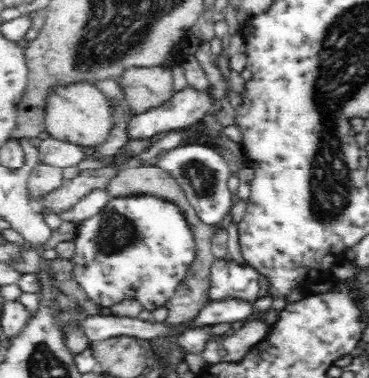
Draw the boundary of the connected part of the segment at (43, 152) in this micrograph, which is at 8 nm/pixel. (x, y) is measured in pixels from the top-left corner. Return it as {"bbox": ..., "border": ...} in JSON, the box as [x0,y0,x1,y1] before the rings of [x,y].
{"bbox":[38,136,87,168],"border":[[[51,136],[38,142],[39,161],[44,166],[53,168],[69,168],[78,166],[87,156],[84,148],[71,145],[69,142],[59,141]]]}

